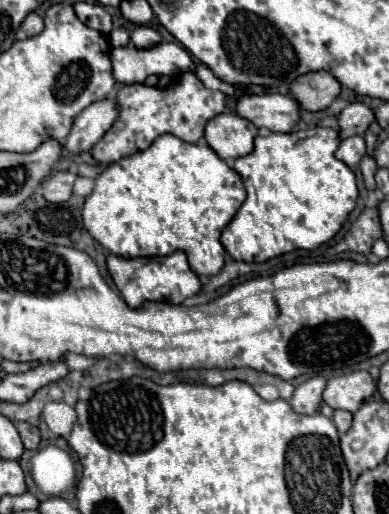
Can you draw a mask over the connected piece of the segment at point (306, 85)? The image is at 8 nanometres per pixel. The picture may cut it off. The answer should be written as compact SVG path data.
M309 72L291 84L291 96L305 110L325 110L341 92L341 84L329 72Z

